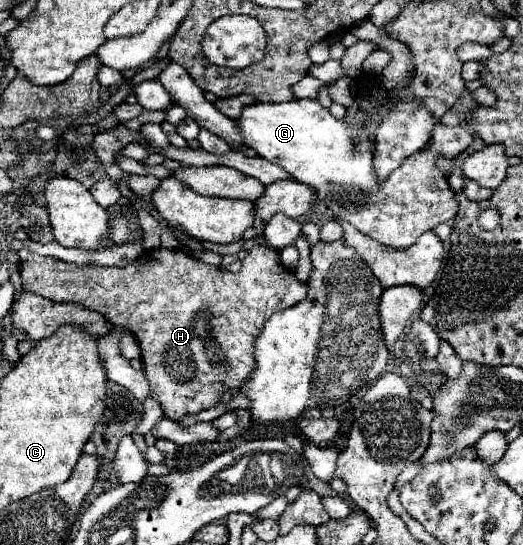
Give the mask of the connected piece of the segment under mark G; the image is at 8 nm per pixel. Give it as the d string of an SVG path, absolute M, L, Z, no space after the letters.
M293 99L287 103L255 103L247 105L241 113L241 117L235 121L241 129L243 141L257 151L259 157L265 157L271 163L283 165L285 171L289 171L299 183L309 185L319 201L339 219L355 225L361 233L373 237L375 241L405 249L415 243L415 239L437 227L439 223L445 223L457 215L457 201L455 191L449 187L447 177L443 171L439 171L437 161L439 159L453 159L461 151L465 151L473 143L473 133L467 129L467 125L445 125L437 121L431 133L431 141L425 145L425 149L413 153L403 161L399 169L395 169L385 181L379 181L373 171L373 153L375 143L365 131L361 123L349 123L343 119L335 119L329 109L321 107L317 99Z

